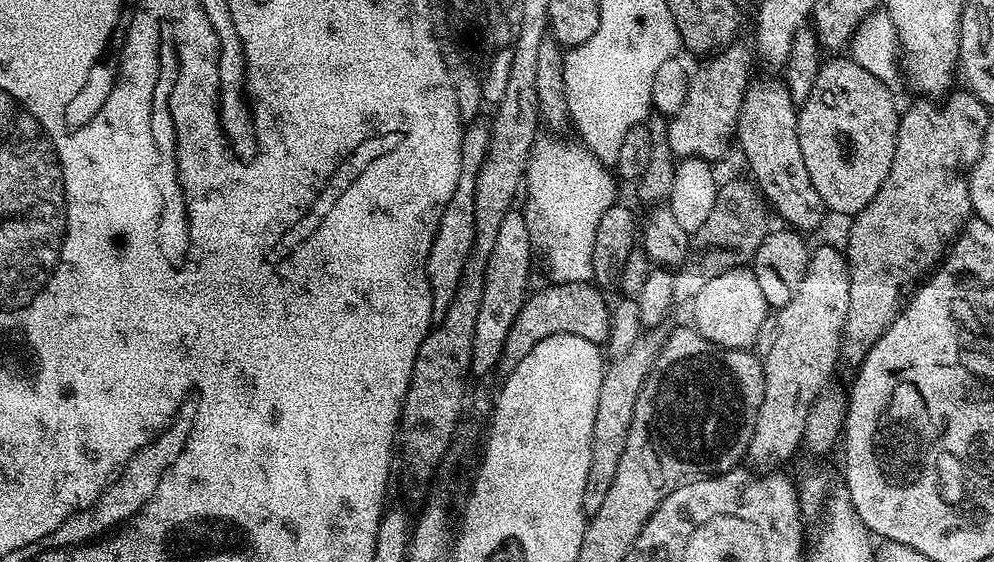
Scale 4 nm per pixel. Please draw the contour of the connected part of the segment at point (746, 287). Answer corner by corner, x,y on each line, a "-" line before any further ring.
751,267
726,270
726,274
718,274
706,287
690,302
692,320
697,332
700,332
708,341
723,348
749,349
764,323
769,323
770,309
762,289
758,287
758,278
754,278

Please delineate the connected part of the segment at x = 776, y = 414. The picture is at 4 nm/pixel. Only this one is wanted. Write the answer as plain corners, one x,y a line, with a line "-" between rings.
832,246
814,248
805,261
803,278
797,281
794,296
775,315
776,333
772,336
768,357
765,355
762,360
764,397
747,454
757,469
775,469
795,454
796,447
804,444
810,406
814,406
818,394
829,387
828,379
836,364
841,363
840,339
849,304
847,257

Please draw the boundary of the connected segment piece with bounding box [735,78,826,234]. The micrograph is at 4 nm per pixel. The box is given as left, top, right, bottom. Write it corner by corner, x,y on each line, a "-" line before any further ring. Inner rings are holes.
753,79
744,95
735,139
748,159
751,179
758,185
771,211
775,215
777,212
789,229
809,234
823,222
826,209
822,198
818,198
818,190
814,190
814,182
810,182
810,174
806,174
806,162
802,162
796,129
797,111
798,105
790,98
790,90
783,79

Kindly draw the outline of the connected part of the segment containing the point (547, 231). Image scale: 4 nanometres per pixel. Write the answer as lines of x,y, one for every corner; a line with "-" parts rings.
537,137
534,147
531,148
531,156
528,159
527,174
525,176
524,192
528,194
524,220
533,247
542,252
550,272
553,283
582,283
590,282
593,276
593,254
595,235
598,230
599,219
609,209
610,205
617,203
615,175
607,165
599,159
583,144
574,141
566,142
564,138

